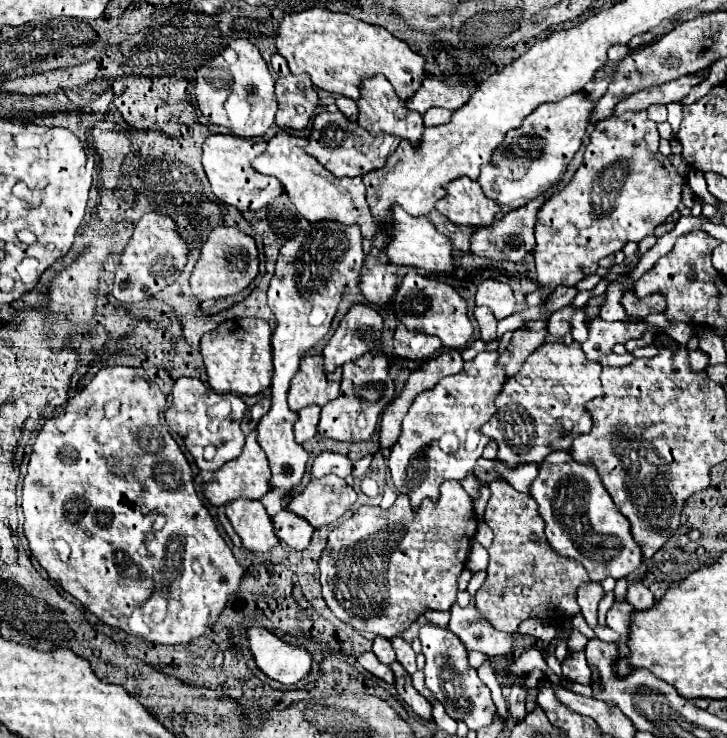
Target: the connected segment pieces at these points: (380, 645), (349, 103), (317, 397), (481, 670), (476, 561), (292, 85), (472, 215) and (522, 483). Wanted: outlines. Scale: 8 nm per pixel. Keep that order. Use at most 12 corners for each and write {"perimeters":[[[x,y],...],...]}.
{"perimeters":[[[382,636],[373,640],[372,651],[389,665],[396,660],[391,642]],[[336,97],[336,105],[350,121],[358,119],[356,101]],[[308,355],[292,379],[288,407],[326,405],[340,395],[342,369],[326,373]],[[488,657],[476,671],[492,691],[498,713],[506,721],[508,705]],[[472,543],[468,569],[472,573],[488,567],[488,551]],[[308,75],[276,79],[276,125],[304,131],[318,105]],[[478,181],[444,185],[436,209],[452,223],[490,227],[500,207]],[[498,459],[494,469],[516,491],[528,493],[538,475],[536,463],[508,469]]]}

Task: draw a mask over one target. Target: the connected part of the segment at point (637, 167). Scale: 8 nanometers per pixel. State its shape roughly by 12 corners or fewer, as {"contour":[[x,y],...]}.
{"contour":[[646,111],[594,127],[536,217],[544,303],[678,209]]}

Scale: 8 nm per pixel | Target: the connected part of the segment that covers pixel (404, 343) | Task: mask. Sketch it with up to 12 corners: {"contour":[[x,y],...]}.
{"contour":[[398,323],[394,349],[398,357],[426,361],[442,351],[432,335]]}

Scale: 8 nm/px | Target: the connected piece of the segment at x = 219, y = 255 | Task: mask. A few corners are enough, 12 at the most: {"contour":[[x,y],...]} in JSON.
{"contour":[[216,227],[190,285],[200,301],[240,293],[258,275],[254,239]]}

